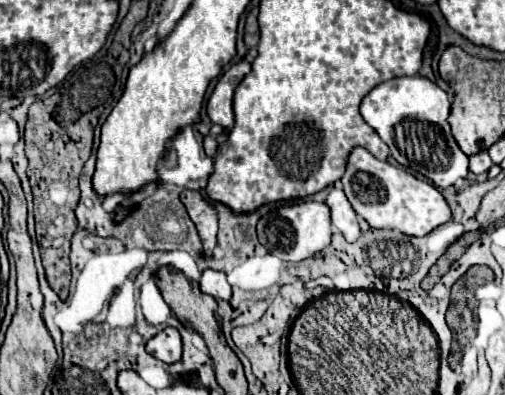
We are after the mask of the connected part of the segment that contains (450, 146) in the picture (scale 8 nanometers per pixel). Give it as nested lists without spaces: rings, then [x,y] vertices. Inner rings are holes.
[[[396,77],[378,85],[364,97],[360,113],[364,121],[378,131],[378,135],[390,147],[392,157],[402,167],[422,173],[438,189],[446,189],[458,179],[468,177],[468,157],[460,151],[446,121],[450,115],[450,97],[426,77]],[[410,147],[412,159],[408,157]]]

